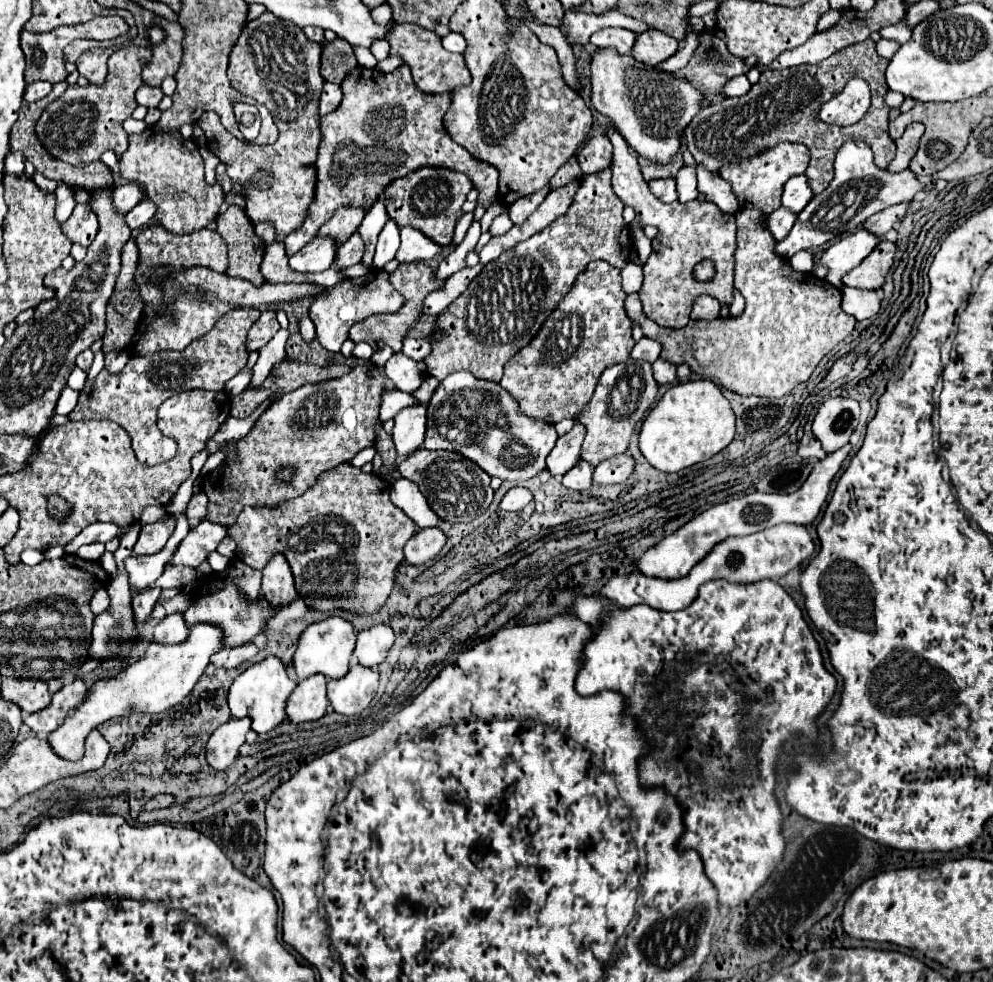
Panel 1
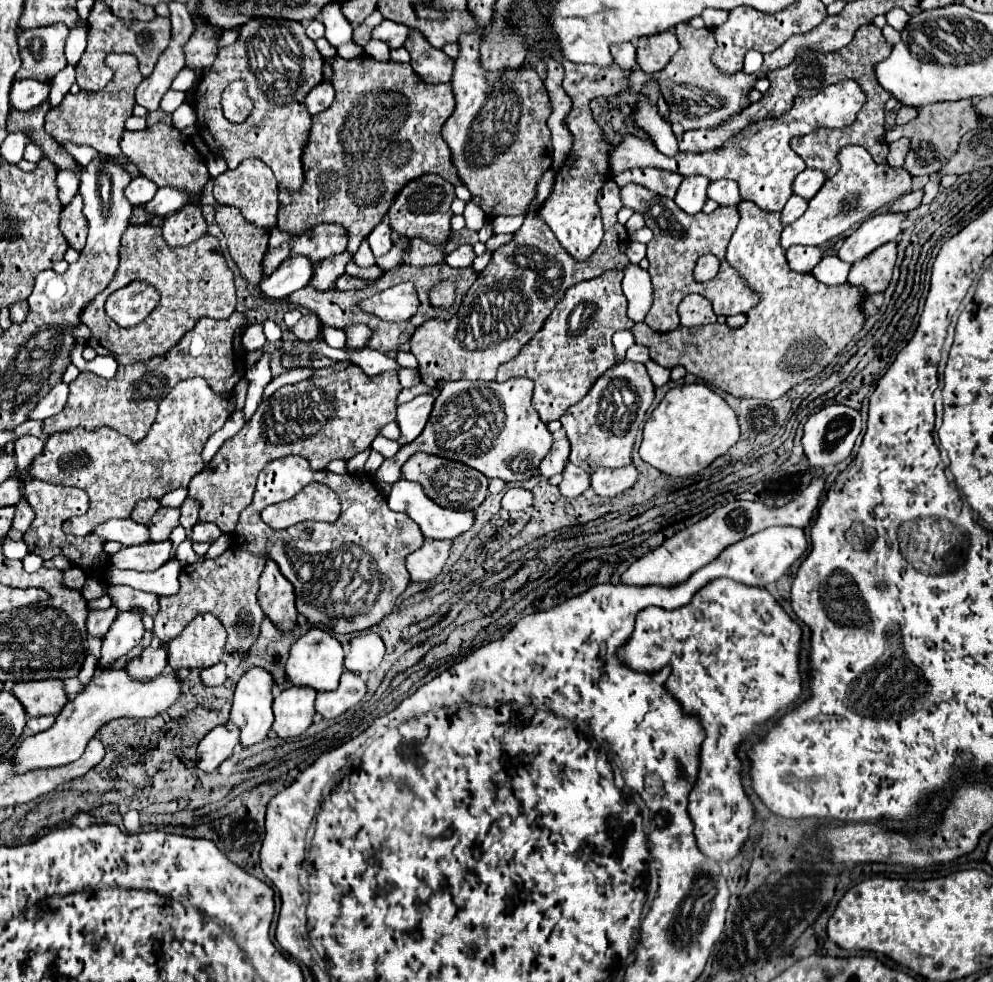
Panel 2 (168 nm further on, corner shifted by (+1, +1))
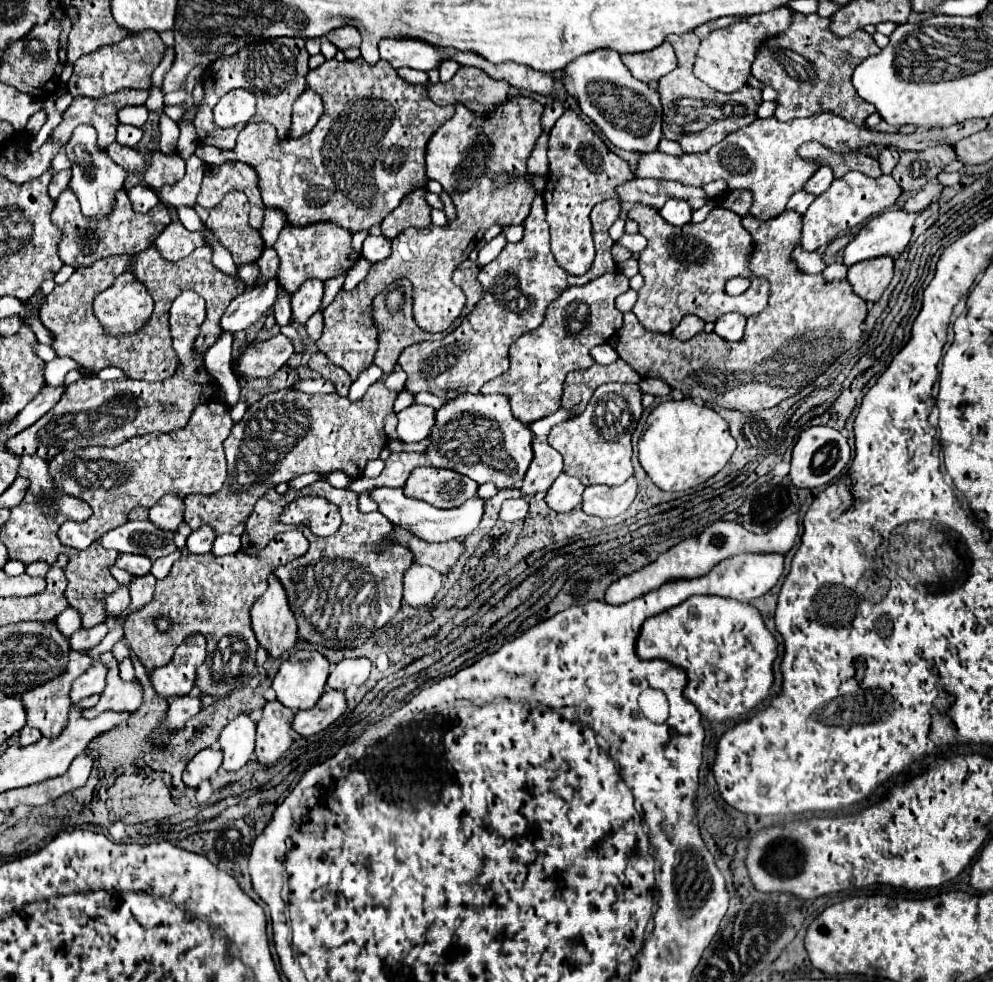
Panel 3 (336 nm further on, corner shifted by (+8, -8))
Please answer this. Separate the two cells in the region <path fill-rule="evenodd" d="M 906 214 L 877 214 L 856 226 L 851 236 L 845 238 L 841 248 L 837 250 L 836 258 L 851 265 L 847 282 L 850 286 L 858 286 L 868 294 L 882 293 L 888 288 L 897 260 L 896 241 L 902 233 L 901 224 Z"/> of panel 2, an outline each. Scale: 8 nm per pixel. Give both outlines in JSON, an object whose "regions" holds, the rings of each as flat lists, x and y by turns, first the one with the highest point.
{"regions":[[[887,212,866,219,854,228,851,236,845,238,841,248,837,250,836,258,853,265,868,257,879,246,897,241,905,218,906,214]],[[896,241,887,242,884,245,879,246,876,250,869,254,868,257,855,262,851,265,847,282,850,286,858,286,864,289,864,292,868,294,882,293,888,288,893,274,893,267,897,260,897,244]]]}

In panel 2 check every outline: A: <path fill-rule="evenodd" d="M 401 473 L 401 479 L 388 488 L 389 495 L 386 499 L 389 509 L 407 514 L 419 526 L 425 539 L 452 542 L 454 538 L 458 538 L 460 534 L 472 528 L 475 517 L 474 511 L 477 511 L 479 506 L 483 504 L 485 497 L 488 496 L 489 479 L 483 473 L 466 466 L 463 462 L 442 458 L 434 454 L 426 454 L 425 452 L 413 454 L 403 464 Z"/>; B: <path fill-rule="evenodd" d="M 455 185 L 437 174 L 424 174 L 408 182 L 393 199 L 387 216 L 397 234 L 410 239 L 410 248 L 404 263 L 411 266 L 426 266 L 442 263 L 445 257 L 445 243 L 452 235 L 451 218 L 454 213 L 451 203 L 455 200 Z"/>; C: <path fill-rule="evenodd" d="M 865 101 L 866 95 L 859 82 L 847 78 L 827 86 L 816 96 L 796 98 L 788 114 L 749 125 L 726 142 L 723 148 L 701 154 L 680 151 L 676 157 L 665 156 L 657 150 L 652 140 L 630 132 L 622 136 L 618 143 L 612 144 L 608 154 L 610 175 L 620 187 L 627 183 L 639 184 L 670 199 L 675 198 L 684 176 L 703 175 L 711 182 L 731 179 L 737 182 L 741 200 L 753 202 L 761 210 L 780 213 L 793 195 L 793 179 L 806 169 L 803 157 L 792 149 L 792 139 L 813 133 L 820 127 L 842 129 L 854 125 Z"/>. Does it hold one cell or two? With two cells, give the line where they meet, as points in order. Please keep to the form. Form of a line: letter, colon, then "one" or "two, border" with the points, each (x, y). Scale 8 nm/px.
A: two, border (401, 477), (416, 481), (422, 487), (424, 493), (442, 507), (473, 511)
B: two, border (410, 239), (416, 237), (424, 239), (433, 245), (444, 244)
C: two, border (613, 177), (629, 168), (638, 166), (668, 169), (682, 177)

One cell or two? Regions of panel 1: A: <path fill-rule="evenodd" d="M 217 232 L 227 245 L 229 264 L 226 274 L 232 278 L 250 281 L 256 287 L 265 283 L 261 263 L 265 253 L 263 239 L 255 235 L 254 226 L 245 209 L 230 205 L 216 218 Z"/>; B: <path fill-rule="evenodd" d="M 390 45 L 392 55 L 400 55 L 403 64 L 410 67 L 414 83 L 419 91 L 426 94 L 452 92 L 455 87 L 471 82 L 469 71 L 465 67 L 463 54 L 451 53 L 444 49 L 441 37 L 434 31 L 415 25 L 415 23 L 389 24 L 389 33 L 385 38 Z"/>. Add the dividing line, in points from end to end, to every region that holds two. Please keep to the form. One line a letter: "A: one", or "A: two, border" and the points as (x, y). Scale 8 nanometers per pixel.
A: one
B: one

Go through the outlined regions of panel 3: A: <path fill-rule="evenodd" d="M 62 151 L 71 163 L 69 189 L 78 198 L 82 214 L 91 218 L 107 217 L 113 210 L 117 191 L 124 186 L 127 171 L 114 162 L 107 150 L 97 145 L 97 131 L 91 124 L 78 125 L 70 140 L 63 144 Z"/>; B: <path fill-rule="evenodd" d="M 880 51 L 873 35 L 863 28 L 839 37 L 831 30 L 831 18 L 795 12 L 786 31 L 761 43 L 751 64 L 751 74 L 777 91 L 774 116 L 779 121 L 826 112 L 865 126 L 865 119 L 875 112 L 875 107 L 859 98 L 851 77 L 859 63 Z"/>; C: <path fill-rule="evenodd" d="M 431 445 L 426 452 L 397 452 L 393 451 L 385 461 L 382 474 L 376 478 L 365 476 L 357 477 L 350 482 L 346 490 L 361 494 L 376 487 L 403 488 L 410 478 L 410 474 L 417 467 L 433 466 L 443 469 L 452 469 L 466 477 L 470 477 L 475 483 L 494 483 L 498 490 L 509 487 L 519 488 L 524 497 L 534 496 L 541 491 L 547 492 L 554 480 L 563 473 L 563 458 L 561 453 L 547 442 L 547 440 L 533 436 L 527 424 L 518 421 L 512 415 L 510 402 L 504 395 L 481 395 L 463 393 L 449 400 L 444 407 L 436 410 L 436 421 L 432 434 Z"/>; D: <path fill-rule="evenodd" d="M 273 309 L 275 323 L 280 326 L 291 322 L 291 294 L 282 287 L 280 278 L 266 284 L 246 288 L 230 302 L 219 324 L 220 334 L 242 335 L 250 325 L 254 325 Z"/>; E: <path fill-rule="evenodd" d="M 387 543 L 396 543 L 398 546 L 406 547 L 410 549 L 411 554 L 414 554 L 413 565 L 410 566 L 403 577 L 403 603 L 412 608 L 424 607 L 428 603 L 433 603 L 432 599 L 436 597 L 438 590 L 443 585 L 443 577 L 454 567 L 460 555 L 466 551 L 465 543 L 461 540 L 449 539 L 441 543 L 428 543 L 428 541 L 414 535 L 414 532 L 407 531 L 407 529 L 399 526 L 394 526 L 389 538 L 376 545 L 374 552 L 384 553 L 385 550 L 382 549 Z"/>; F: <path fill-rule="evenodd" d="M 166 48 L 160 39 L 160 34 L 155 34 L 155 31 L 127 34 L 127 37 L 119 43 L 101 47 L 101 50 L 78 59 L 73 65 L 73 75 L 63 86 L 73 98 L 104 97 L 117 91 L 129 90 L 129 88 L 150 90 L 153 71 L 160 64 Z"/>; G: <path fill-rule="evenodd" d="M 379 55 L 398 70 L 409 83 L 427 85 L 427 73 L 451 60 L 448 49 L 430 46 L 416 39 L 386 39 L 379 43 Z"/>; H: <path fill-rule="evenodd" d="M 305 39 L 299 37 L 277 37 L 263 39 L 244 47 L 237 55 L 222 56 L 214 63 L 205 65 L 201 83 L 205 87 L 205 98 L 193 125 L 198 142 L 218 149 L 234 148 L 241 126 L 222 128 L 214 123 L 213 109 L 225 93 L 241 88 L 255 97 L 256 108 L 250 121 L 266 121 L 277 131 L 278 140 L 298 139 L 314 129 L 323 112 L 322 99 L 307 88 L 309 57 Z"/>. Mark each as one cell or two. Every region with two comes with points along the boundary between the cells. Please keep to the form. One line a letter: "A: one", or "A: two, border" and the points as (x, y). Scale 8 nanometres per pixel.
A: one
B: one
C: two, border (533, 436), (531, 440), (532, 457), (519, 487)
D: two, border (277, 278), (276, 292), (273, 306)
E: two, border (413, 563), (431, 566), (443, 576)
F: one
G: two, border (398, 70), (401, 67), (409, 67), (426, 73)
H: two, border (307, 88), (293, 103), (290, 123), (286, 132), (287, 137)

